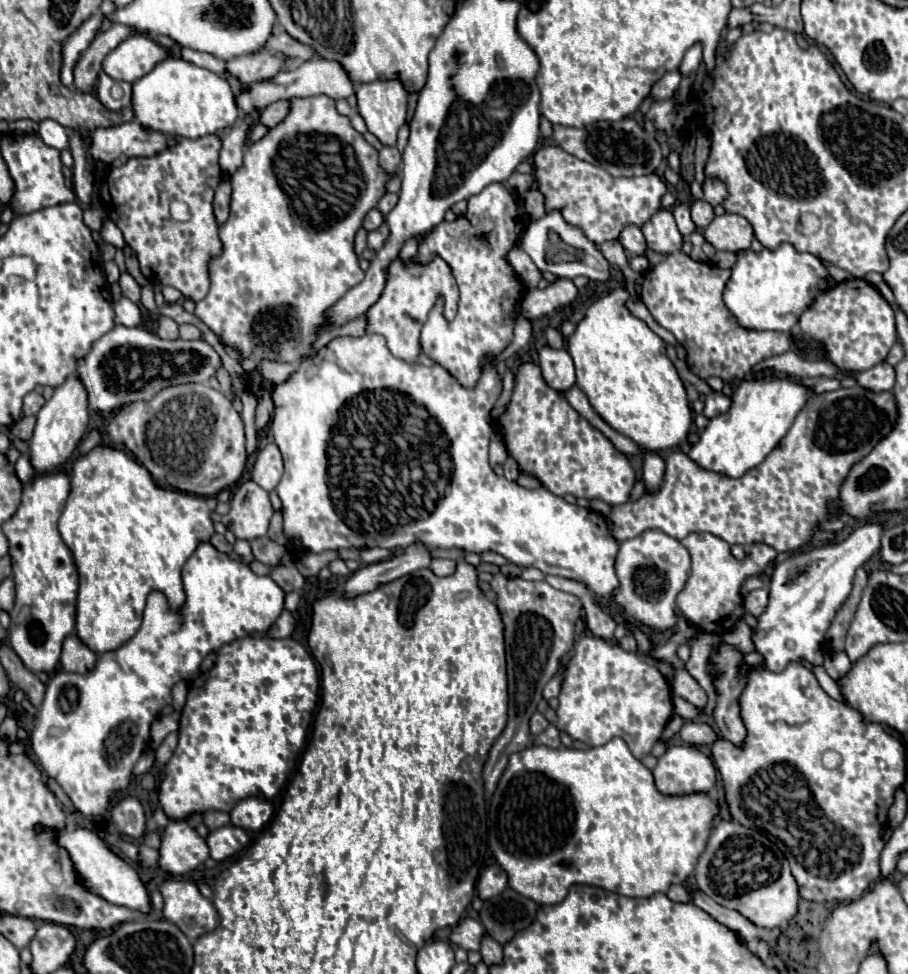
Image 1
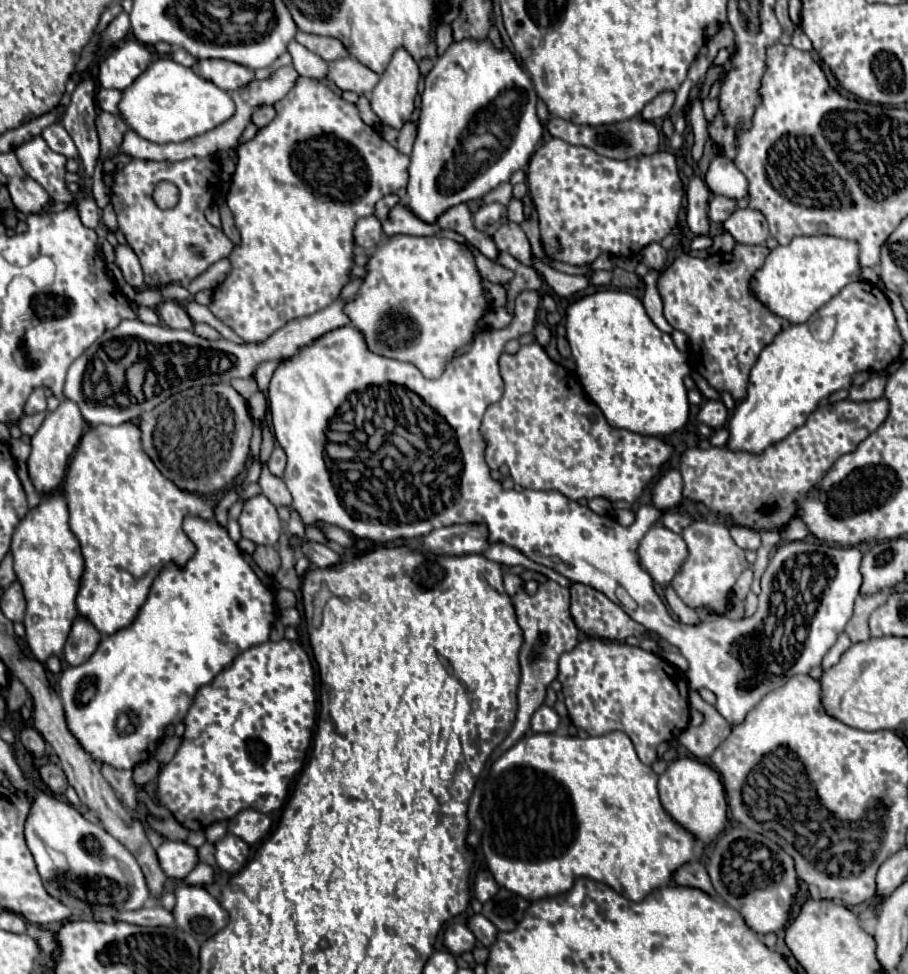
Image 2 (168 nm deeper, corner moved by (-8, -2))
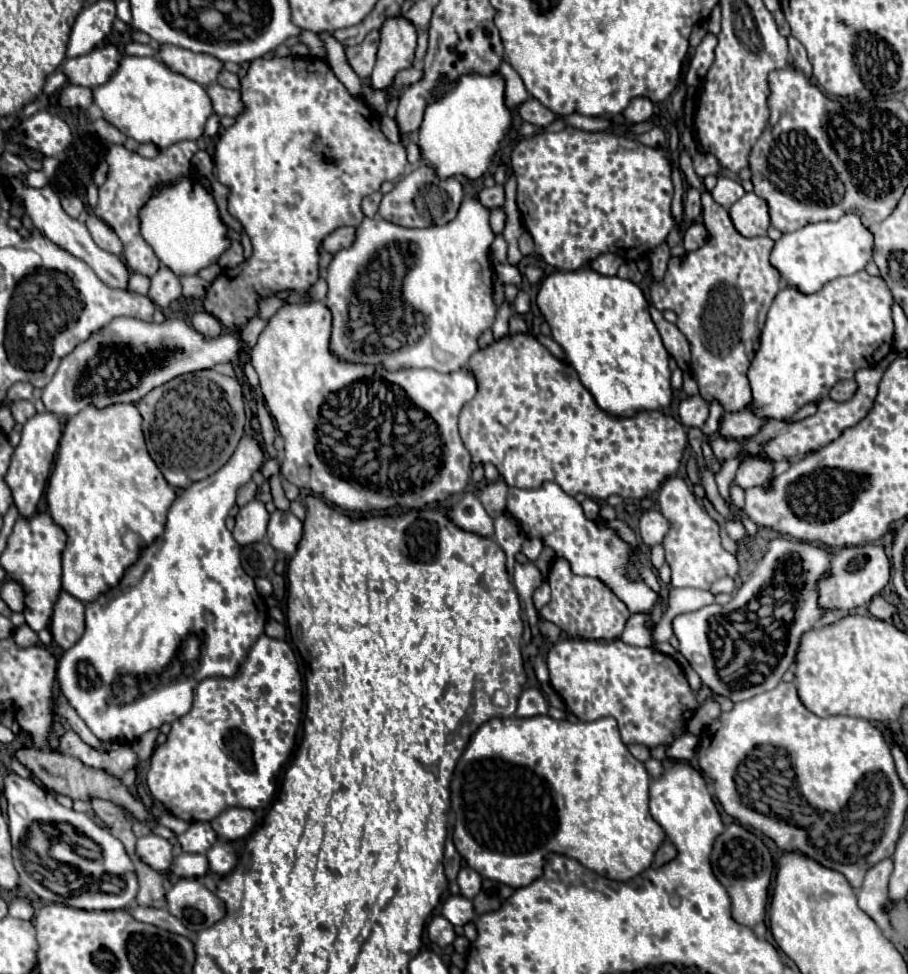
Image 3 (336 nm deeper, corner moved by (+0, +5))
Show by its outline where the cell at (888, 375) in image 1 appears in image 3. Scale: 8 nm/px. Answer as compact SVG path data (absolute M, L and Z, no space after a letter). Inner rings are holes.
M854 379L840 381L840 383L836 383L836 387L832 387L830 397L832 397L834 401L848 401L848 399L856 393L856 387L858 387L858 383L856 383Z

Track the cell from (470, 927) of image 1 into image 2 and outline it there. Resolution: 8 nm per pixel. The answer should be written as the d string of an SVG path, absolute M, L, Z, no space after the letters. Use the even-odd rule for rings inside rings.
M450 924L444 932L444 944L452 954L464 954L474 948L474 934L468 930L466 924Z

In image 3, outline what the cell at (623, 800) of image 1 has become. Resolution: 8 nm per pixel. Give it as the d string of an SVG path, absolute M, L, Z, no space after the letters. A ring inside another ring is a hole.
M538 715L538 717L530 717L530 719L520 719L520 717L508 717L508 719L490 719L486 721L472 737L470 743L466 747L466 751L462 753L456 771L454 771L454 779L450 783L450 793L452 793L452 813L454 813L454 843L458 853L464 857L466 855L466 863L478 871L480 875L500 881L504 885L510 885L512 889L520 889L520 887L528 887L528 883L536 881L542 873L544 873L544 863L546 857L550 853L556 855L566 855L572 857L576 861L580 861L586 869L604 875L608 879L614 881L630 881L636 875L640 875L642 871L650 869L652 859L656 849L660 847L660 843L664 841L666 833L664 829L652 819L650 811L648 811L648 785L650 785L650 775L644 769L644 765L628 751L628 747L622 743L620 733L618 733L618 725L616 719L612 717L602 717L596 719L592 723L570 723L570 721L556 721L548 715Z

